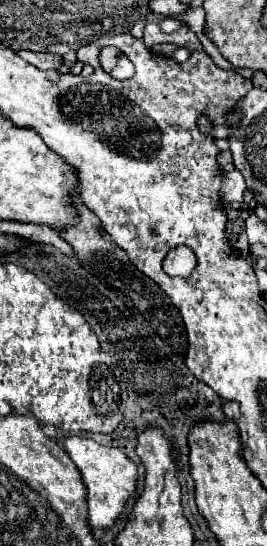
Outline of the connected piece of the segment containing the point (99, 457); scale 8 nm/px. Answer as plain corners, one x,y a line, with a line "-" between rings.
68,436
62,440
64,450
72,458
72,462
78,466
82,474
82,482
88,490
86,504
88,504
88,522
92,528
110,528
120,512
124,510
126,500
136,490
136,464
128,460
128,456
110,446
102,446
94,440
80,438
80,436

